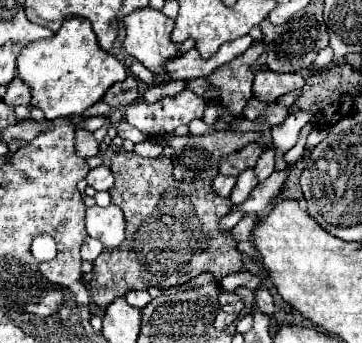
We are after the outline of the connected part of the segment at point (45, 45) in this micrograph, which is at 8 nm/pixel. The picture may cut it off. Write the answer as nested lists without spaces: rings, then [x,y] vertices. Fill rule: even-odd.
[[[81,17],[65,19],[51,39],[25,45],[17,57],[17,73],[31,91],[31,107],[39,107],[49,121],[83,115],[91,105],[101,101],[113,83],[127,77],[123,63],[99,47],[91,23]]]

